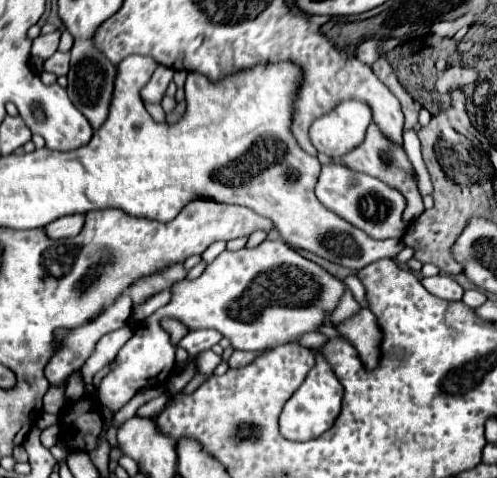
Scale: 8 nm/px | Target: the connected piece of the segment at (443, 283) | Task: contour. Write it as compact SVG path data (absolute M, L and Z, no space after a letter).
M439 274L439 276L433 276L433 278L423 278L421 282L433 296L437 296L441 300L457 302L457 300L463 298L463 288L455 282L453 276Z

